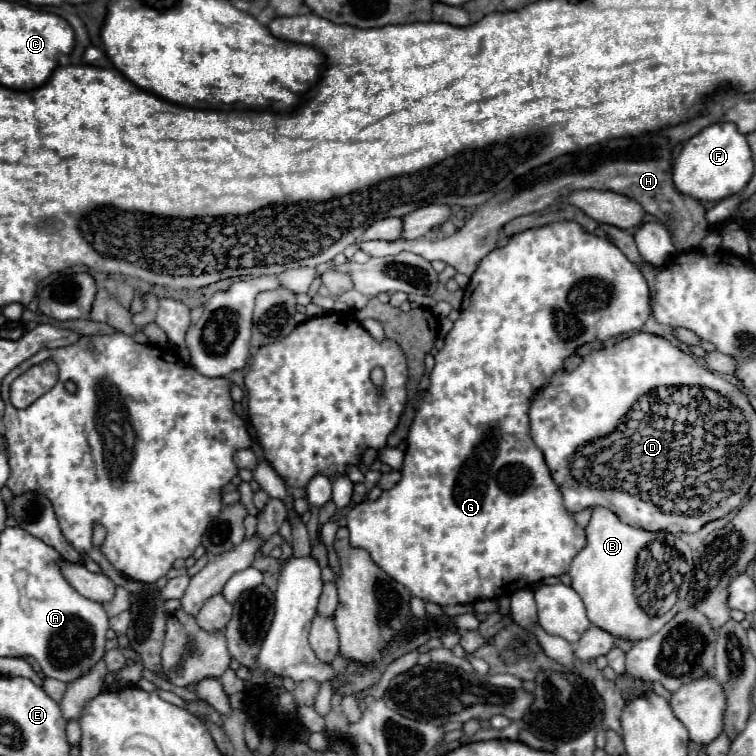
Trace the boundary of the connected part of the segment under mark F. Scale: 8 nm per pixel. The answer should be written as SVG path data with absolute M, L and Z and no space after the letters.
M710 124L700 134L690 138L672 164L672 180L680 194L696 198L702 206L712 206L722 198L734 196L750 182L754 174L752 152L744 134L736 130L734 124Z

